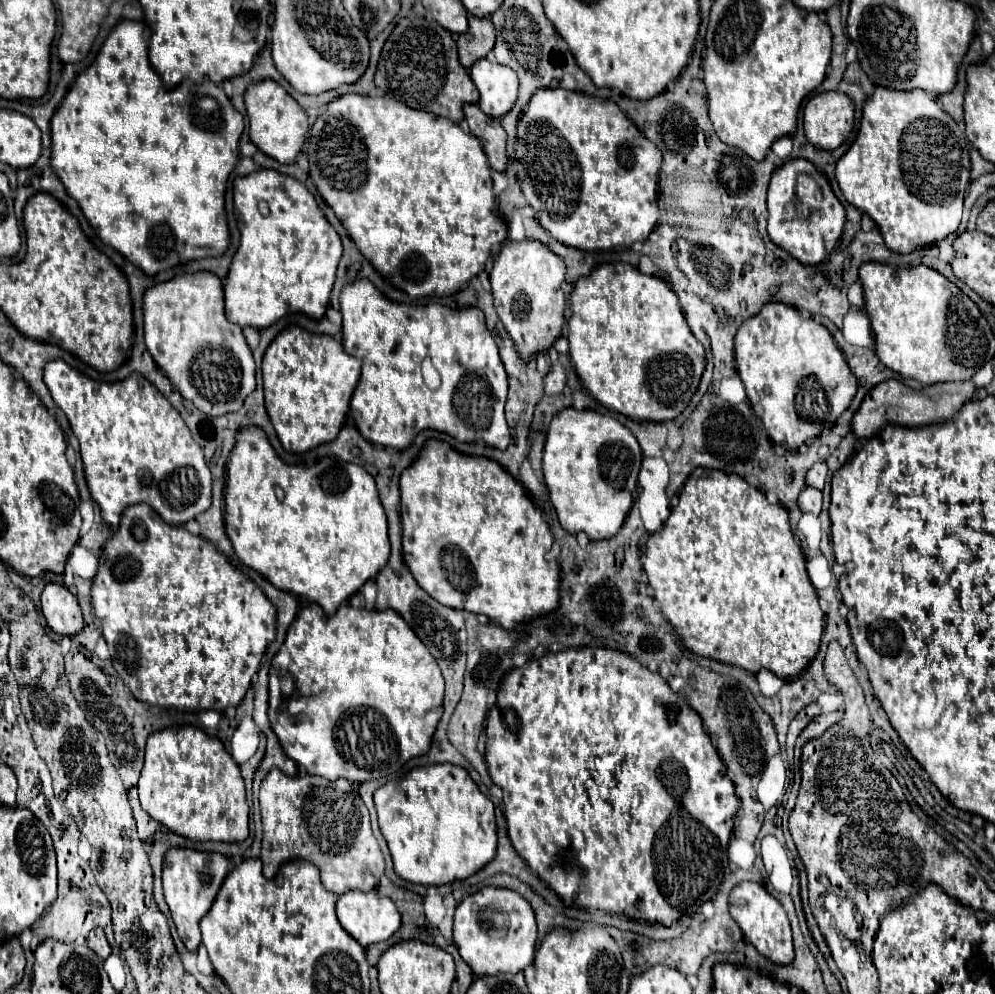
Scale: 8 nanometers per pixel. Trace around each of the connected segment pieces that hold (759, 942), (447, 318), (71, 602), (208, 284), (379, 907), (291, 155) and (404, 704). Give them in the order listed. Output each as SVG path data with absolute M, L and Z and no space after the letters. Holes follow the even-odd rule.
M743 881L733 887L729 895L729 911L731 917L741 927L747 941L769 961L779 965L789 965L793 961L793 941L791 941L791 927L787 921L787 915L779 901L761 885L761 883L749 883Z
M367 279L343 287L339 301L343 313L343 349L357 357L363 365L361 379L351 397L351 415L359 433L367 441L379 443L383 447L407 449L419 431L435 429L455 437L461 443L481 439L491 447L507 449L511 435L503 407L507 399L509 379L479 307L449 309L435 303L411 307L405 303L389 301ZM427 355L433 359L433 365L441 375L441 385L437 389L425 387L421 363Z
M47 583L41 593L41 611L47 625L59 635L77 635L83 629L83 615L77 597L61 583Z
M211 271L183 273L143 295L145 345L179 393L199 411L219 417L237 411L255 389L255 361L239 325L225 319L223 283Z
M351 889L343 895L339 895L337 899L337 919L341 923L343 929L347 929L347 933L361 945L361 947L369 947L373 943L381 943L387 941L401 925L401 917L399 911L395 909L393 901L379 895L377 891L359 891L359 889Z
M263 79L251 83L245 89L245 109L249 117L249 139L251 143L261 149L265 155L277 159L279 163L293 163L297 153L301 151L307 139L307 115L301 105L273 79Z
M313 603L299 611L297 619L293 621L291 629L287 631L285 643L273 657L271 671L269 671L269 711L267 711L267 715L271 721L271 729L277 735L285 755L289 759L293 759L297 765L303 765L307 769L307 773L325 777L329 781L343 777L351 783L363 783L369 779L395 775L401 771L401 767L409 759L427 753L431 737L439 723L439 717L443 713L443 689L445 689L445 683L443 683L443 675L439 671L437 661L431 657L431 653L427 653L427 647L409 629L409 625L403 621L403 617L399 617L399 613L395 613L393 609L365 611L365 609L353 609L351 605L341 605L333 617L327 617L323 613L323 609L317 603Z

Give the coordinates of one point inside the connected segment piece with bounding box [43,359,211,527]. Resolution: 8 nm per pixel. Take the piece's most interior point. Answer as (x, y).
(135, 448)

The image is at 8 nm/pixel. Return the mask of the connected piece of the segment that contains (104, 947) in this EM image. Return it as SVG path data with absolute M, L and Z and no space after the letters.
M101 927L93 929L93 931L87 935L87 945L89 945L89 949L95 951L101 959L107 959L107 957L111 955L111 947L109 947L109 943L107 943L105 933L103 933Z

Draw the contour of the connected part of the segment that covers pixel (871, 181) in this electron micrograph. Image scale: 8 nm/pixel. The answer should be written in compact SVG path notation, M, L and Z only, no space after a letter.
M875 87L863 103L859 133L847 153L837 161L835 175L845 199L869 213L891 251L909 253L917 247L943 241L961 223L963 191L969 183L969 143L957 123L925 91L891 91Z

